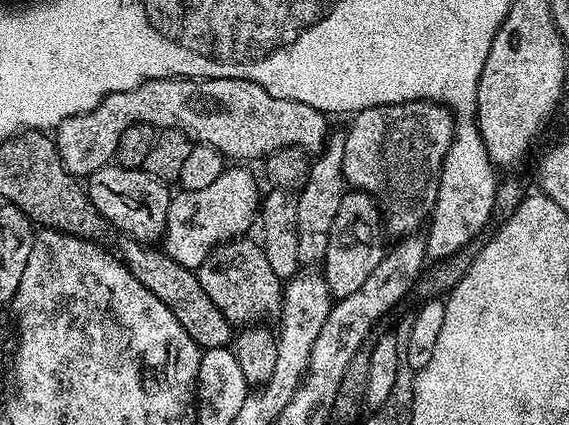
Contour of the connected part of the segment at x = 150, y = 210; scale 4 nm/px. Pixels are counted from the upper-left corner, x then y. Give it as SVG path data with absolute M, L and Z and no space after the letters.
M107 165L88 176L88 194L95 212L126 237L143 245L153 244L166 234L171 188L152 177L144 169Z

